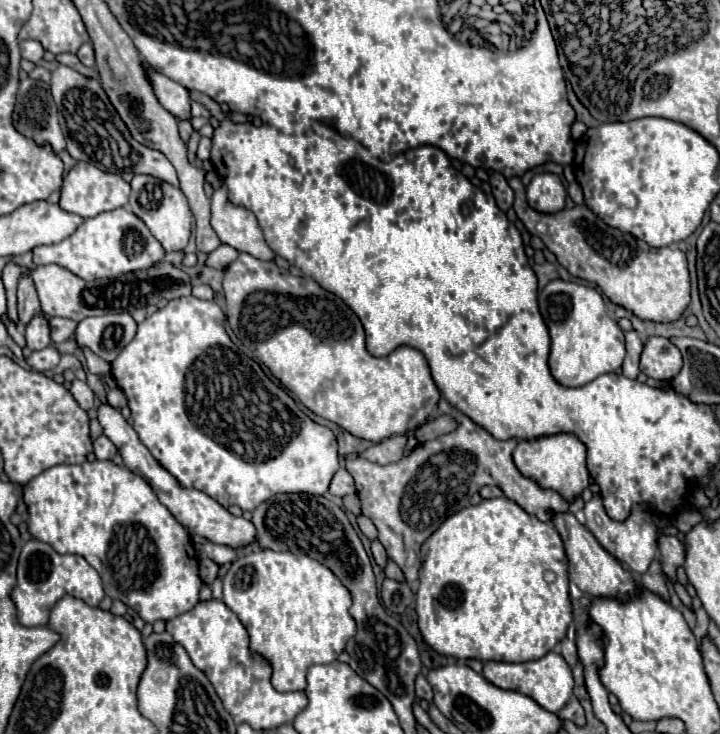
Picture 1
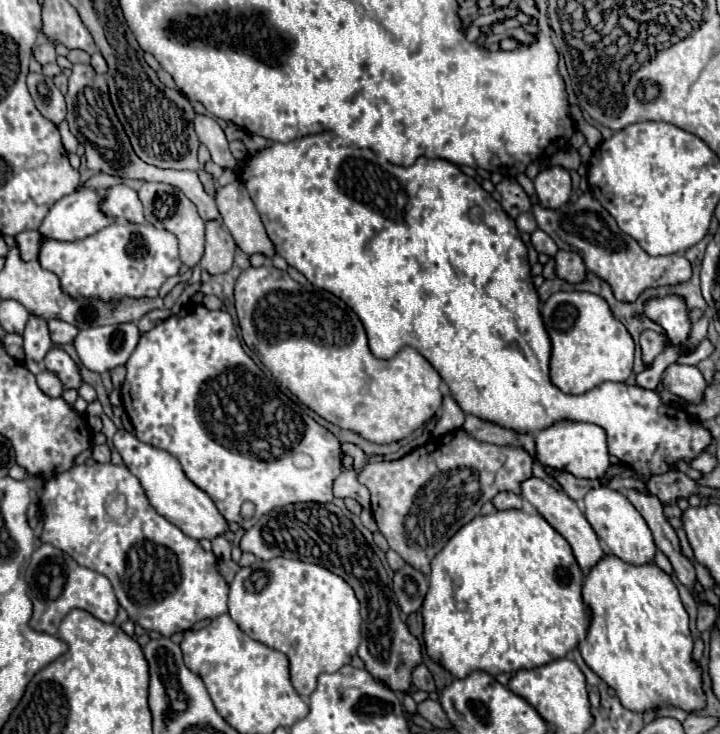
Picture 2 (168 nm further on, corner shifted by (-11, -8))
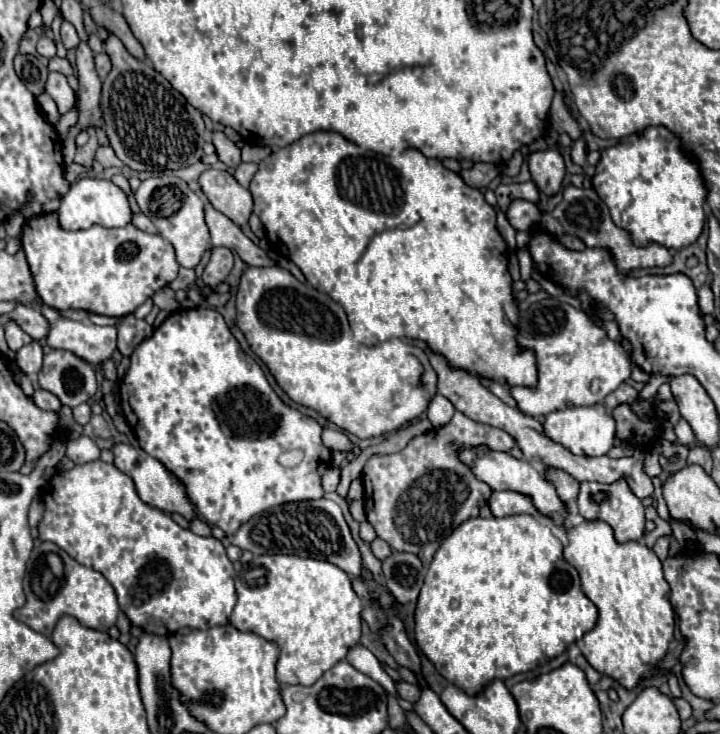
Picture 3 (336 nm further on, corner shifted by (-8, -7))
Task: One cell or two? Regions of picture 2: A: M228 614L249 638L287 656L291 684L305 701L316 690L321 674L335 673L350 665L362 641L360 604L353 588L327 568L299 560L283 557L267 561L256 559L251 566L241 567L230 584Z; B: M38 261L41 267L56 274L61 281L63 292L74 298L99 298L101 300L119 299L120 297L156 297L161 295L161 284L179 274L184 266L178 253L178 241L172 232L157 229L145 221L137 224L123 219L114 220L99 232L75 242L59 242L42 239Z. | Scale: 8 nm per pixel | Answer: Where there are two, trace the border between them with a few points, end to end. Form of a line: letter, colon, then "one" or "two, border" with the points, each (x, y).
A: one
B: one

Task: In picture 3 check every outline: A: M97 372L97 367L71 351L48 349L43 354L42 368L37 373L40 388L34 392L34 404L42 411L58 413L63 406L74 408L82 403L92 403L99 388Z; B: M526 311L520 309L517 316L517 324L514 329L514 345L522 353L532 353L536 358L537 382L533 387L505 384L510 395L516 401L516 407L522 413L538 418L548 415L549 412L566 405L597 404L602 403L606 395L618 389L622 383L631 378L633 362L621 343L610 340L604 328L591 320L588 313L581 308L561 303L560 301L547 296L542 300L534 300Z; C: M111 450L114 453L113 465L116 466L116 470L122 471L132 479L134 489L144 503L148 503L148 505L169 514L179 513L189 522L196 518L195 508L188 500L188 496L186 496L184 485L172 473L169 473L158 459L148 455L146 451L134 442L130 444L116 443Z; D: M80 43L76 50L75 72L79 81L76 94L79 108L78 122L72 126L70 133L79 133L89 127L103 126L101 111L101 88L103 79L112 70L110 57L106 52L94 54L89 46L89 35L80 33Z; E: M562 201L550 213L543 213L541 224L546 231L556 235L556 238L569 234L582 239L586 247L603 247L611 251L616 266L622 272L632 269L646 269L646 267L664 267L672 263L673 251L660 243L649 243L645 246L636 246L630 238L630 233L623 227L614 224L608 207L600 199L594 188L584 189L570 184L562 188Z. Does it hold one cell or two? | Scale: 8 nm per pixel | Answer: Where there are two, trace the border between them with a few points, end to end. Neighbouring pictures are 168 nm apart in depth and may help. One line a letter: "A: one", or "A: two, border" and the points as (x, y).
A: two, border (40, 388), (51, 392), (63, 405)
B: one
C: one
D: two, border (95, 54), (94, 67), (96, 74), (102, 80)
E: one

